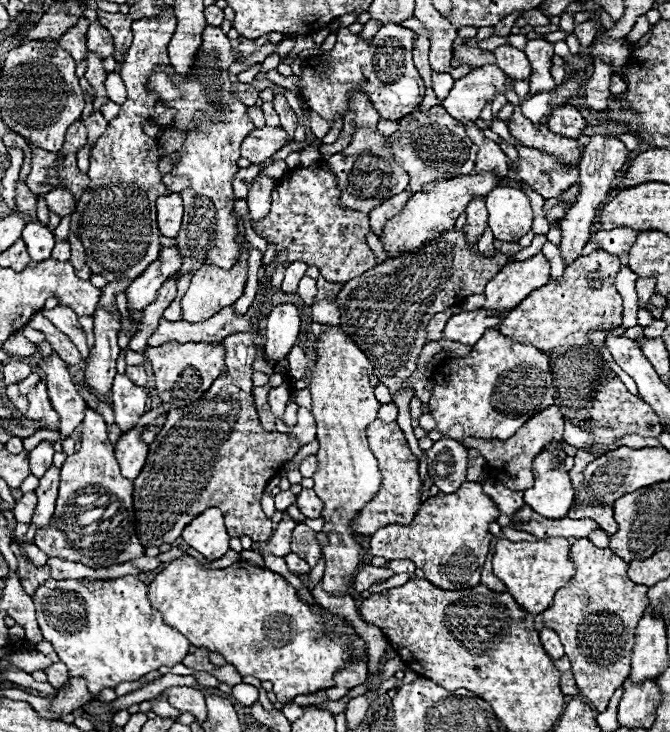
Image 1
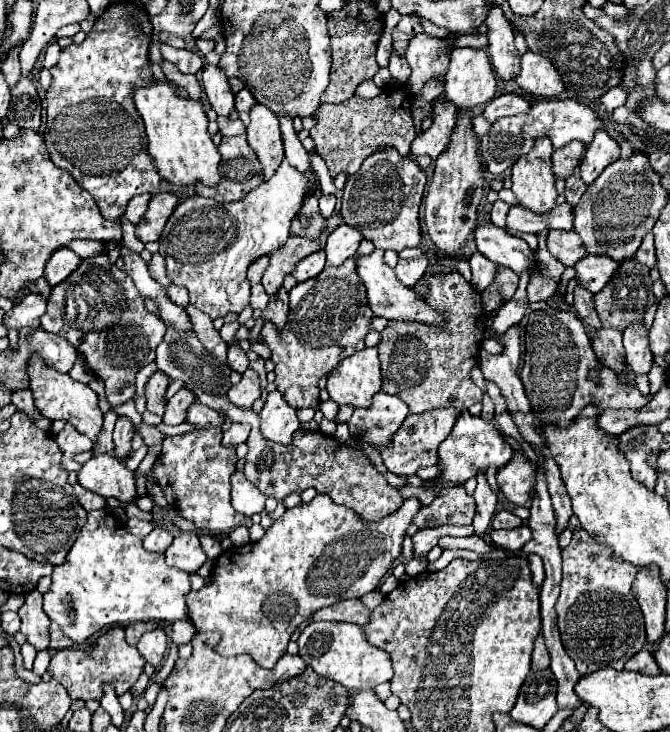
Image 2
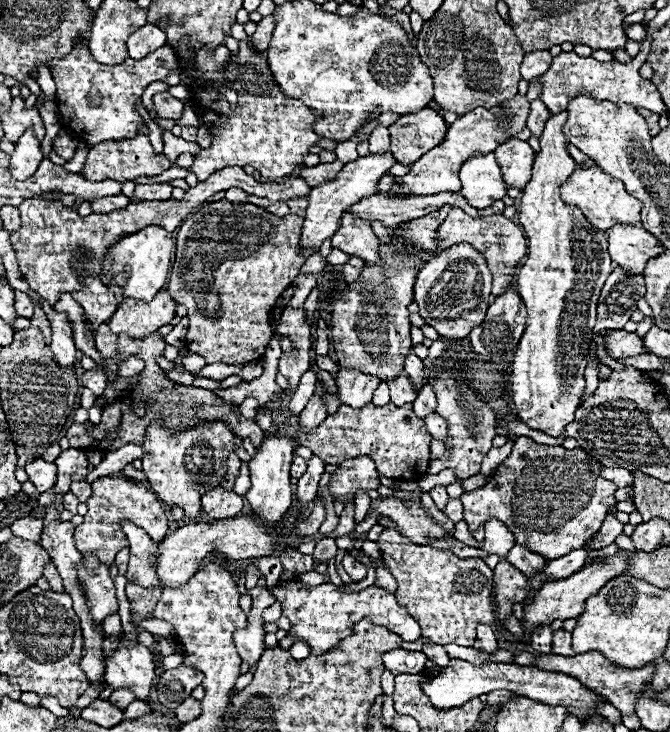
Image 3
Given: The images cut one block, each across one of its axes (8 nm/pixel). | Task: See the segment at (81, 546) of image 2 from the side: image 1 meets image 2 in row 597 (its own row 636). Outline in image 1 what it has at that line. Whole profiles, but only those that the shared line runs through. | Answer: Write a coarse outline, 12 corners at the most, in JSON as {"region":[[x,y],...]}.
{"region":[[48,578],[42,634],[94,696],[172,668],[148,584]]}

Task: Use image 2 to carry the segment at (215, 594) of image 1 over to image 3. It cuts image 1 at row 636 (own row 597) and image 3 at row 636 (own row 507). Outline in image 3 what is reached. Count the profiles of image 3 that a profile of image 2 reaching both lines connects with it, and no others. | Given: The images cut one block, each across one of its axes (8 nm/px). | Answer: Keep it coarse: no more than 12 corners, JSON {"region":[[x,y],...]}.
{"region":[[292,580],[272,594],[310,654],[370,616],[402,640],[420,624],[378,586],[350,592]]}

